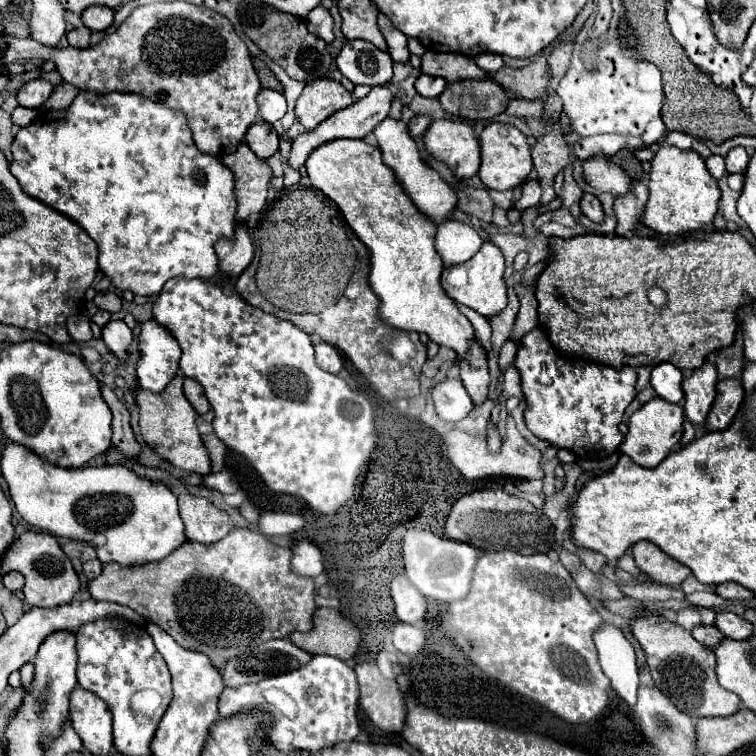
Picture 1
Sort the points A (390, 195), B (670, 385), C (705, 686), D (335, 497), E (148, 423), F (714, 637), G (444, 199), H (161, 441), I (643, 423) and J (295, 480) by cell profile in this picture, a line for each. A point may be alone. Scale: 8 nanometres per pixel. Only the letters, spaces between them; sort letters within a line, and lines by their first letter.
A
B
C
D J
E H
F
G
I

